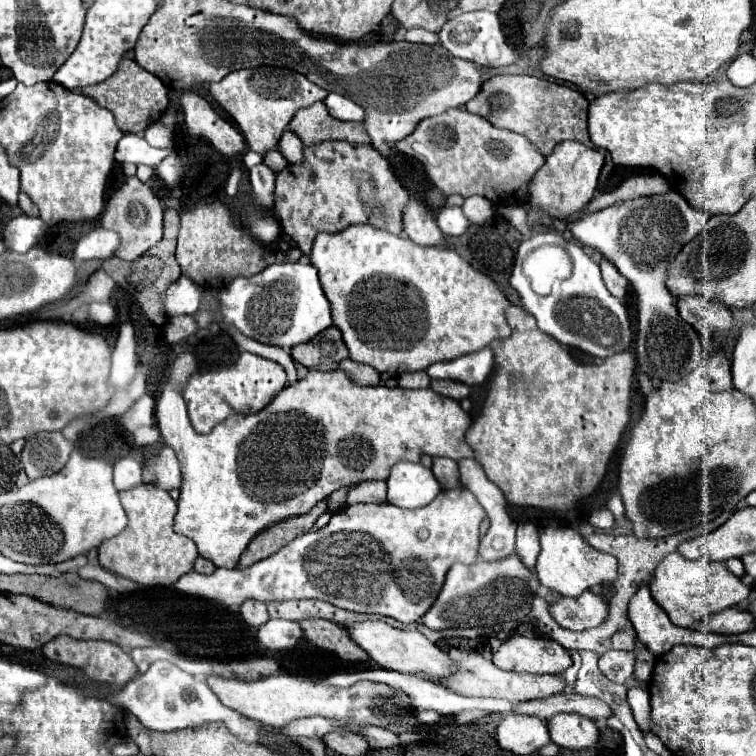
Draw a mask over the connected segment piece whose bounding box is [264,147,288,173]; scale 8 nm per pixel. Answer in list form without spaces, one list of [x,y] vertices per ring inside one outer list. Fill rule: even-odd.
[[[278,147],[274,149],[274,151],[270,151],[270,153],[266,153],[264,155],[264,163],[274,171],[274,173],[278,173],[282,167],[286,167],[286,159],[282,159],[282,155],[280,155],[280,151],[278,151]]]

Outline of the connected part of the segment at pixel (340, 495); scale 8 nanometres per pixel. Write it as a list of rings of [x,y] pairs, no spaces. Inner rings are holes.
[[[342,487],[342,489],[338,489],[338,491],[334,491],[330,497],[328,497],[328,503],[330,503],[330,511],[334,511],[334,509],[338,509],[338,507],[344,507],[346,503],[346,493],[350,491],[350,487]]]

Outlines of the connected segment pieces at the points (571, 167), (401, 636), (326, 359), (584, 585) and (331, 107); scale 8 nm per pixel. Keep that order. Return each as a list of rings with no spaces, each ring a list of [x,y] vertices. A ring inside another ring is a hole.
[[[570,139],[558,143],[552,155],[546,157],[546,163],[538,169],[538,175],[534,175],[534,183],[530,185],[530,205],[542,207],[556,219],[566,219],[568,215],[580,211],[584,205],[590,203],[598,185],[602,165],[604,155],[600,149],[592,149],[580,141]]]
[[[360,621],[360,623],[344,623],[342,625],[350,639],[358,643],[380,667],[400,671],[400,673],[424,673],[426,679],[436,679],[442,675],[450,675],[454,671],[454,663],[444,653],[438,649],[434,643],[430,643],[420,631],[416,629],[396,629],[384,621]]]
[[[332,325],[326,331],[318,333],[312,341],[294,345],[292,357],[294,361],[312,369],[312,367],[318,367],[320,363],[340,363],[342,359],[348,357],[348,349],[342,341],[340,329]]]
[[[546,527],[540,531],[540,555],[536,561],[536,575],[540,583],[564,597],[578,597],[582,591],[596,585],[596,581],[614,581],[616,559],[608,553],[590,547],[580,533],[568,527]]]
[[[330,93],[324,99],[324,103],[328,107],[328,113],[334,119],[340,119],[340,121],[362,121],[364,119],[364,109],[360,105],[356,105],[352,99],[344,97],[344,95]]]

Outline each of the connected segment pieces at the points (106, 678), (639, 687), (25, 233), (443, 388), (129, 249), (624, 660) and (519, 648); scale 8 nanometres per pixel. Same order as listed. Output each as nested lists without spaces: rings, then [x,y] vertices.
[[[58,635],[42,647],[42,653],[56,663],[72,665],[72,667],[86,671],[86,675],[94,681],[114,683],[116,687],[122,687],[126,681],[130,681],[138,673],[134,661],[128,655],[128,651],[124,651],[122,647],[118,647],[110,641],[78,641],[78,639],[68,637],[68,635]]]
[[[636,680],[635,685],[627,693],[627,701],[634,711],[634,719],[644,733],[652,731],[652,717],[650,717],[650,701],[648,701],[648,687],[644,681]]]
[[[22,213],[4,225],[2,237],[6,249],[26,253],[44,237],[44,233],[46,233],[46,225],[40,217],[28,217]]]
[[[432,379],[430,381],[430,387],[438,393],[444,393],[452,399],[464,399],[468,397],[470,393],[470,387],[464,385],[464,383],[458,383],[458,381],[442,381],[442,379]]]
[[[128,177],[126,183],[108,199],[106,209],[100,217],[100,225],[104,229],[116,231],[120,235],[120,247],[116,249],[116,257],[134,261],[144,255],[162,237],[162,211],[164,209],[152,189],[148,189],[138,177]]]
[[[606,651],[598,659],[600,671],[614,683],[626,683],[632,677],[636,655],[632,651]]]
[[[512,635],[506,639],[498,651],[494,651],[492,661],[496,667],[506,671],[524,673],[560,673],[572,665],[568,649],[546,637],[524,637]]]

